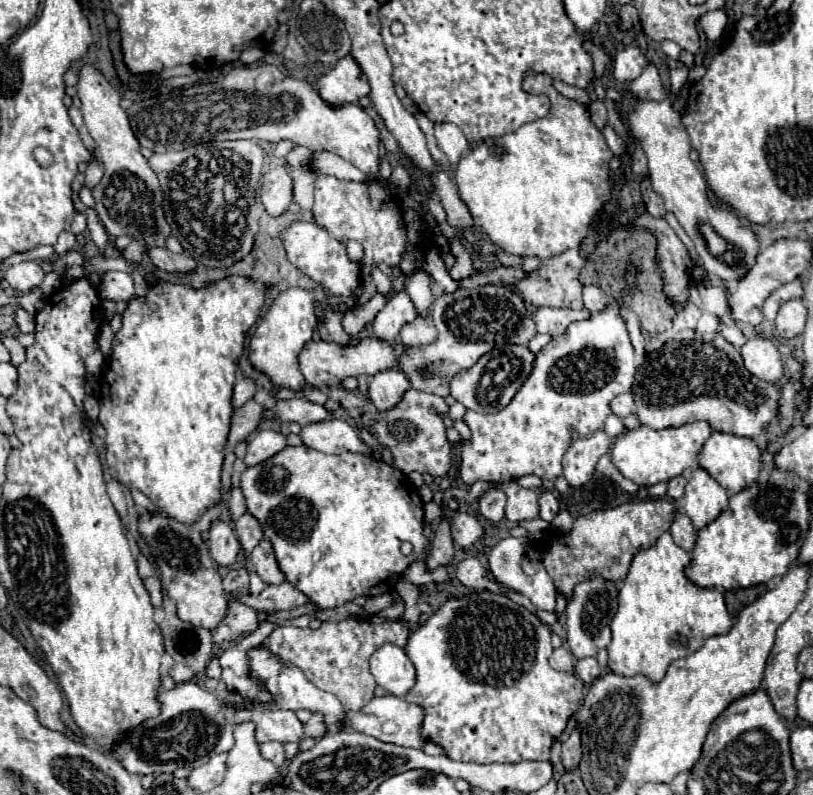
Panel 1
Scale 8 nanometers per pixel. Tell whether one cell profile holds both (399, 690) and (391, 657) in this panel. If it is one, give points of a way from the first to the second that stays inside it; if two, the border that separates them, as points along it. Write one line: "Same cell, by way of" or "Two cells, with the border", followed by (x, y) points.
Same cell, by way of (406, 680)

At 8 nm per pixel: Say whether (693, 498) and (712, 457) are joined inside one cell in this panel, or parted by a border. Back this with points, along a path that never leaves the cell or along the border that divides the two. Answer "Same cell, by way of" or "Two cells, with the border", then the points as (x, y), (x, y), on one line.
Two cells, with the border (698, 466), (706, 470), (730, 494)

